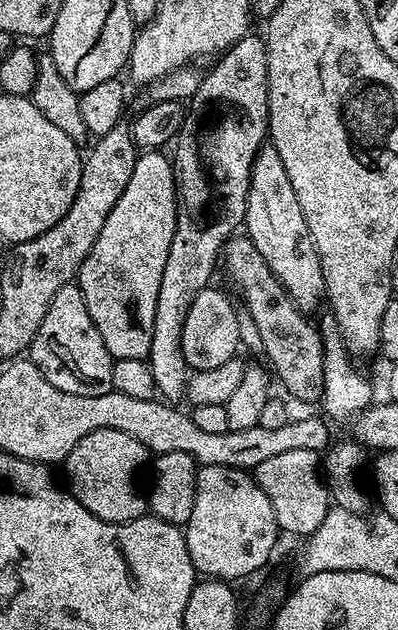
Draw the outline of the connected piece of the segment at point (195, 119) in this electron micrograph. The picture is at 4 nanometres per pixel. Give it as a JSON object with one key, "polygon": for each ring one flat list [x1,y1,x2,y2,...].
{"polygon":[[249,32,218,55,216,62,219,63,207,75,200,77,197,92,189,99,183,126,173,143,178,216,158,288,153,338,147,357,158,395,171,404,182,401,186,395,189,367,181,336,188,308,197,292,210,285,224,243,243,223,251,165,269,134,266,41,255,32]]}

